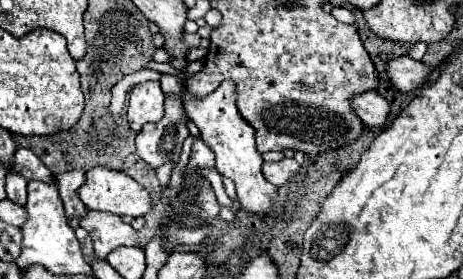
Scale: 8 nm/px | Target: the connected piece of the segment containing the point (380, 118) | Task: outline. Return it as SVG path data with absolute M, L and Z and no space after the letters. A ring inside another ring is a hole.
M368 91L368 93L356 95L352 99L352 105L354 105L358 117L366 123L366 127L380 127L380 125L384 125L388 121L390 107L392 107L376 91Z

